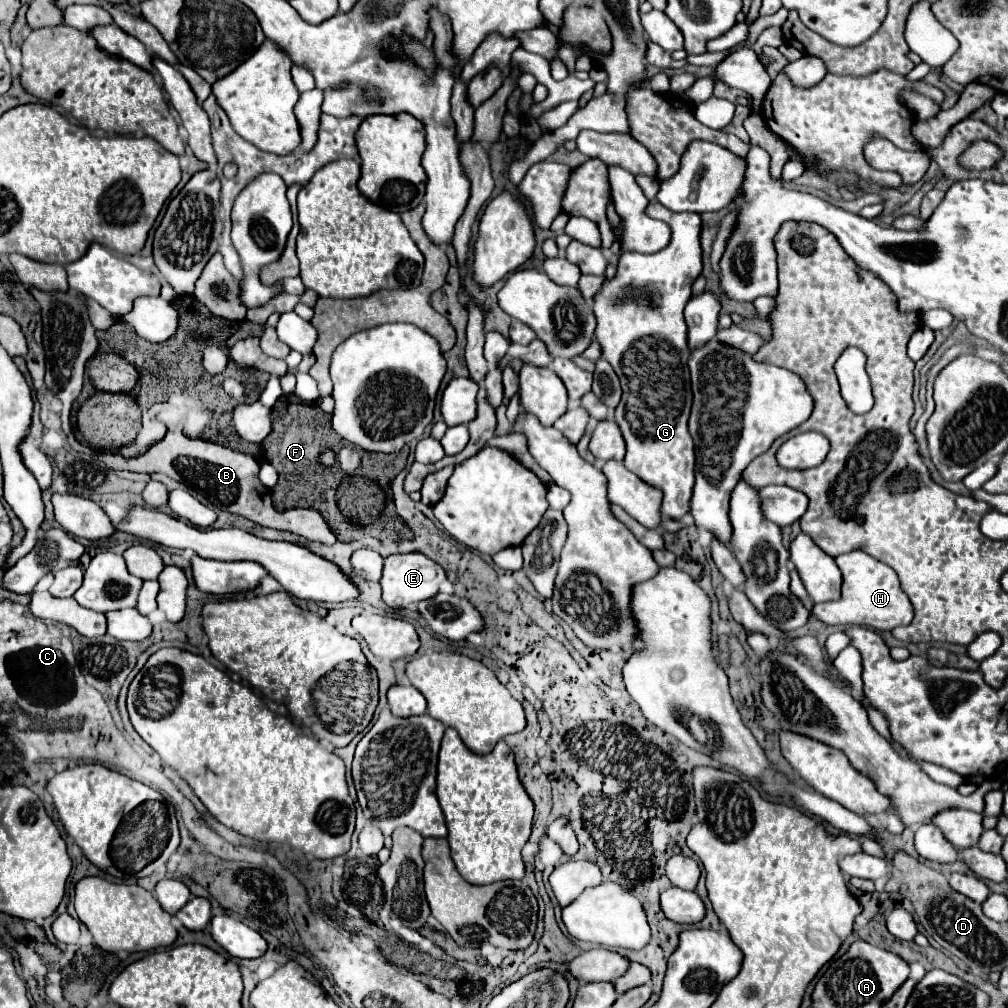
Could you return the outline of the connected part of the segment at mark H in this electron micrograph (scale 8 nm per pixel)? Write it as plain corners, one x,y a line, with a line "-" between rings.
853,550
835,558
843,574
843,592
837,602
823,602
813,606
813,616
830,625
869,626
873,630
889,632
897,626
907,626
913,620
913,608
909,598
899,586
897,574
873,556

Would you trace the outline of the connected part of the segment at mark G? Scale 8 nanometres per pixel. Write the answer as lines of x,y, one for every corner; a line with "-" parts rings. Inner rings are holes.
657,200
650,202
646,214
661,220
671,228
671,240
663,250
655,254
623,252
617,264
617,276
605,280
601,292
595,296
593,312
597,316
595,338
601,344
603,358
617,372
623,386
623,400
615,408
615,422
627,444
625,466
637,474
643,482
663,492
661,516
681,520
691,508
691,488
695,484
695,452
693,440
687,432
689,408
691,408
691,382
689,382
689,348
687,326
683,320
683,308
691,298
691,286
701,274
700,214
671,212

